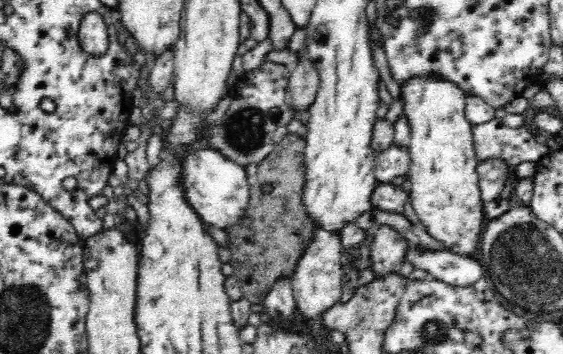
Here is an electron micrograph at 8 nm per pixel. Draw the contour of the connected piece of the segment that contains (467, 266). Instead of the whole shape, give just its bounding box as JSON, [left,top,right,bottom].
[406,247,484,286]

